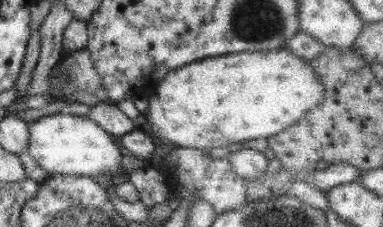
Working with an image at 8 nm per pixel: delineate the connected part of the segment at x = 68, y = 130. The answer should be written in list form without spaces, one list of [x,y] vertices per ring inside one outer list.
[[[58,112],[39,117],[27,126],[26,152],[48,174],[89,176],[121,171],[121,154],[113,135],[103,131],[85,116]]]

